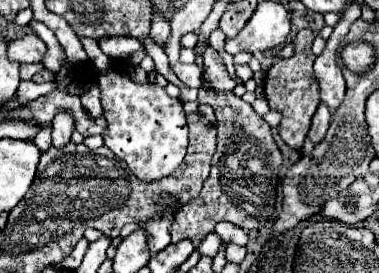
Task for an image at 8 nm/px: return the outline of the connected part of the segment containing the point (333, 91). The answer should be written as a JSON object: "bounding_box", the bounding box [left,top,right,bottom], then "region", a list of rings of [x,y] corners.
{"bounding_box":[314,17,352,111],"region":[[[344,17],[334,27],[334,33],[326,41],[324,51],[314,61],[314,75],[320,83],[320,97],[330,107],[330,111],[336,111],[340,107],[340,103],[344,99],[344,91],[346,91],[346,81],[342,77],[342,69],[338,67],[336,59],[340,53],[340,45],[342,45],[344,37],[348,35],[350,25],[352,25],[352,19]]]}

